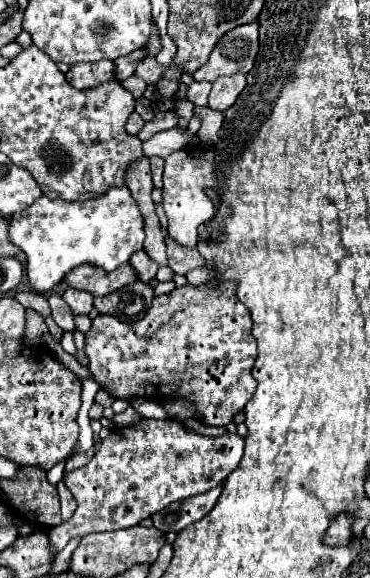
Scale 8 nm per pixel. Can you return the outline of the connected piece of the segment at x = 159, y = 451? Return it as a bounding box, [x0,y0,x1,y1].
[49,418,245,550]

